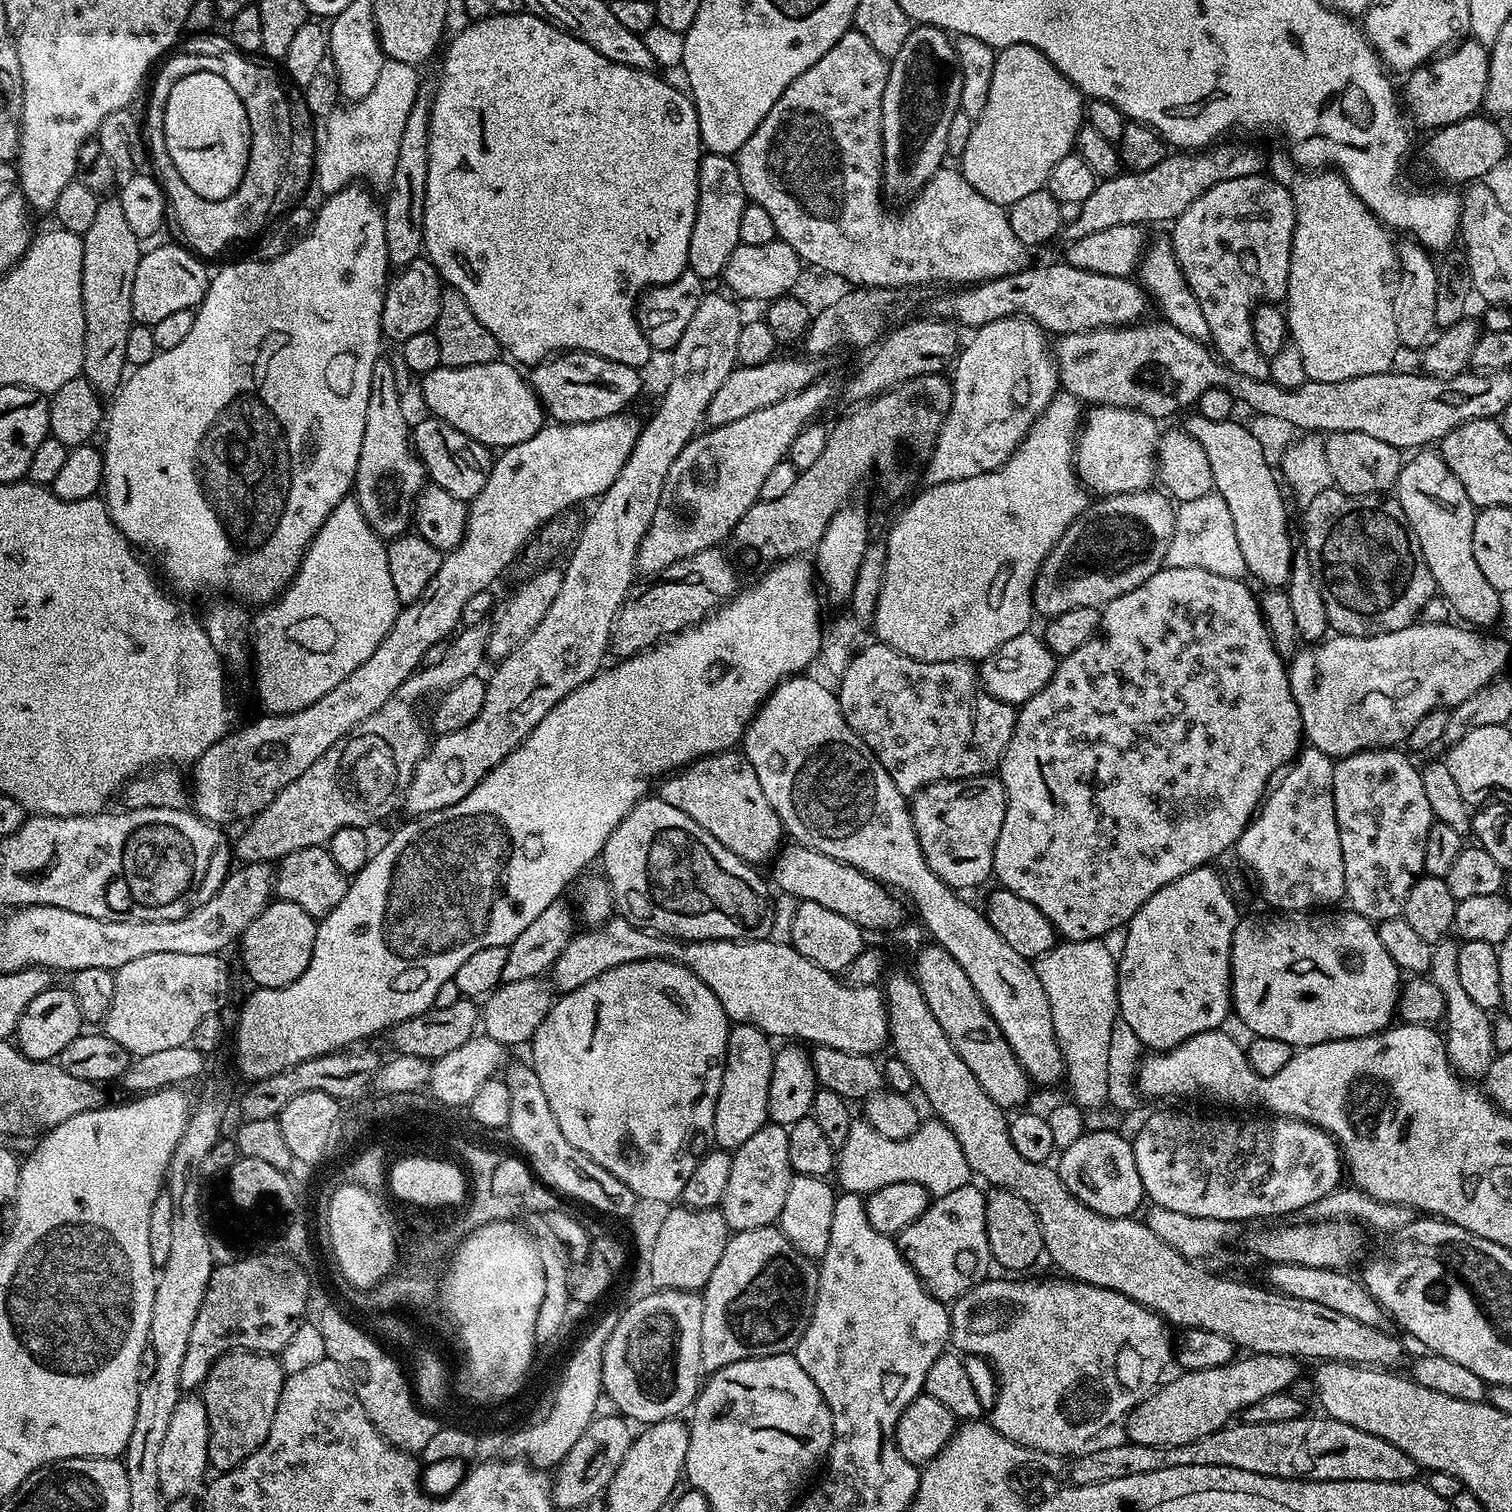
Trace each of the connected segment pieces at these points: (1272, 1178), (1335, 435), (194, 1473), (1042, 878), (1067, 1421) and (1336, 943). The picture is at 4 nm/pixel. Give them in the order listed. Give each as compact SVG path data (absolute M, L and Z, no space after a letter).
M1164 1110L1162 1112L1154 1113L1140 1128L1140 1133L1134 1136L1132 1140L1132 1149L1134 1150L1134 1162L1138 1162L1138 1174L1142 1178L1142 1186L1144 1187L1144 1195L1149 1201L1157 1208L1165 1208L1166 1210L1174 1210L1178 1214L1186 1214L1187 1216L1193 1216L1194 1218L1206 1218L1207 1220L1226 1220L1229 1222L1235 1222L1235 1220L1268 1220L1271 1216L1286 1216L1282 1218L1288 1218L1291 1212L1300 1212L1303 1210L1311 1209L1314 1202L1318 1202L1322 1198L1326 1198L1326 1194L1336 1191L1341 1187L1343 1177L1346 1172L1346 1165L1340 1154L1340 1146L1337 1141L1332 1139L1332 1135L1329 1132L1324 1132L1321 1128L1316 1127L1314 1124L1308 1123L1306 1120L1295 1120L1292 1116L1278 1116L1271 1115L1265 1116L1266 1118L1252 1118L1250 1120L1240 1120L1238 1118L1232 1118L1230 1116L1202 1116L1200 1114L1186 1114L1180 1110Z
M1358 430L1330 432L1323 437L1326 460L1333 474L1333 485L1348 496L1374 496L1388 494L1400 481L1402 467L1401 449L1390 446L1390 442L1381 442L1371 434L1362 434Z
M196 1394L181 1395L178 1406L174 1406L170 1427L166 1429L166 1439L162 1442L162 1451L158 1457L158 1486L160 1495L165 1501L191 1497L193 1495L191 1492L205 1483L204 1471L209 1471L210 1468L209 1442L210 1426L203 1399Z
M1167 566L1160 568L1150 578L1146 578L1146 582L1142 582L1142 586L1138 586L1138 590L1130 590L1130 594L1122 594L1122 598L1114 598L1114 602L1105 604L1100 614L1100 631L1086 642L1082 642L1082 646L1078 646L1078 650L1074 650L1074 654L1063 657L1057 663L1050 682L1046 686L1042 686L1042 690L1038 690L1038 694L1034 694L1034 698L1019 705L1014 734L1006 746L1003 758L1000 759L998 769L1000 781L1003 782L1006 790L1006 818L1002 818L1002 830L999 832L998 842L994 846L992 871L995 879L1000 879L999 887L1018 894L1018 898L1026 898L1026 902L1034 902L1034 906L1038 906L1038 910L1042 910L1042 914L1046 914L1046 918L1050 918L1057 933L1065 941L1099 940L1107 937L1107 932L1112 932L1115 928L1123 929L1128 921L1134 918L1136 911L1154 894L1158 894L1158 890L1162 890L1162 886L1182 878L1182 874L1186 874L1190 870L1211 865L1215 856L1222 855L1227 848L1229 851L1242 834L1242 830L1246 830L1246 826L1256 815L1274 777L1281 770L1287 769L1301 751L1304 726L1298 706L1294 702L1294 694L1290 690L1285 657L1278 654L1272 641L1272 635L1268 633L1268 624L1264 621L1264 613L1260 611L1257 593L1252 593L1244 583L1243 579L1222 578L1222 574L1210 574L1210 570L1201 568L1169 568Z
M989 1278L987 1280L983 1280L981 1284L973 1284L968 1291L962 1293L961 1296L954 1301L950 1308L950 1315L952 1317L952 1335L950 1337L951 1343L953 1345L957 1344L955 1347L959 1349L961 1353L967 1354L969 1357L971 1357L970 1355L981 1356L982 1359L989 1360L989 1362L996 1367L996 1376L998 1379L1000 1379L1000 1389L997 1390L996 1401L994 1401L992 1404L992 1417L990 1417L990 1423L994 1430L998 1430L998 1434L1002 1434L1006 1438L1010 1438L1015 1444L1019 1444L1020 1447L1025 1450L1031 1450L1031 1448L1033 1448L1034 1451L1045 1452L1045 1454L1048 1456L1069 1455L1068 1457L1071 1457L1073 1454L1079 1453L1081 1450L1087 1449L1089 1445L1093 1443L1091 1440L1094 1439L1099 1432L1106 1431L1111 1424L1116 1424L1119 1422L1119 1420L1121 1423L1121 1421L1127 1417L1128 1413L1131 1412L1132 1409L1140 1403L1140 1401L1146 1399L1149 1392L1153 1391L1153 1389L1155 1389L1157 1385L1161 1383L1162 1377L1160 1377L1160 1375L1167 1370L1168 1363L1171 1362L1172 1364L1174 1360L1174 1336L1172 1340L1171 1334L1168 1333L1168 1331L1170 1331L1169 1325L1166 1323L1163 1316L1159 1316L1156 1312L1150 1311L1149 1308L1143 1308L1143 1306L1141 1306L1137 1300L1132 1300L1131 1297L1127 1296L1126 1294L1122 1294L1121 1292L1115 1292L1109 1288L1099 1288L1093 1284L1083 1284L1082 1281L1073 1280L1071 1278L1059 1278L1060 1280L1020 1280L1024 1278L1008 1279L1012 1280L995 1280L995 1278Z
M1309 910L1237 919L1232 939L1232 1006L1252 1036L1279 1038L1293 1049L1383 1032L1397 1015L1402 973L1376 937L1376 924L1357 912Z

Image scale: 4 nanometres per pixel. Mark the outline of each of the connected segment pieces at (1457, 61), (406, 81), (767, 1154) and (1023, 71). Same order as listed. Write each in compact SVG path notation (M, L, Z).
M1464 38L1458 46L1437 55L1427 66L1407 73L1405 80L1408 81L1404 88L1402 84L1402 104L1411 123L1421 124L1427 130L1435 130L1454 122L1462 122L1467 116L1477 115L1481 111L1490 78L1488 54L1489 49L1485 45Z
M385 59L382 74L378 74L378 82L374 82L374 90L370 90L370 94L347 106L338 106L326 117L325 124L328 125L324 132L322 128L322 143L316 153L316 188L318 186L324 194L331 194L341 192L353 182L367 182L373 189L387 189L394 174L394 166L398 163L398 146L402 143L402 130L406 130L406 118L418 98L422 76L416 72L419 72L417 65Z
M765 1122L759 1130L750 1134L750 1138L746 1138L746 1142L742 1142L740 1148L732 1152L730 1179L726 1181L726 1194L722 1201L722 1211L729 1229L737 1233L775 1225L782 1214L782 1206L786 1206L786 1194L790 1194L793 1175L788 1128L782 1124Z
M1029 44L1006 46L996 53L990 95L982 114L975 117L966 150L958 158L959 171L982 198L1010 206L1047 185L1050 170L1075 149L1076 135L1085 120L1085 97L1042 50Z

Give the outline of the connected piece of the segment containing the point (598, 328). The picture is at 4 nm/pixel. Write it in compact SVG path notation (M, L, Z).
M527 10L518 14L493 14L484 16L480 20L472 20L468 25L453 38L447 41L444 52L444 65L440 68L440 81L435 81L436 96L432 100L432 112L430 126L428 127L428 169L426 170L426 198L424 199L424 252L432 265L440 271L441 281L445 285L454 287L460 291L462 298L470 302L470 310L474 310L474 318L494 334L494 338L499 342L501 349L517 365L535 366L545 359L544 348L556 348L552 350L571 350L593 352L602 358L612 359L614 362L625 363L628 367L643 369L643 364L654 356L652 347L646 342L646 338L640 329L640 323L636 321L636 306L638 297L645 290L657 284L669 284L674 282L687 269L688 251L690 250L690 230L694 230L694 218L698 210L698 170L700 169L700 157L702 155L702 145L700 143L700 127L698 126L698 114L696 107L692 105L691 95L687 91L675 88L672 84L667 84L657 73L643 68L632 68L628 64L610 62L610 58L602 58L594 46L586 46L578 37L571 32L557 26L553 21L536 15L535 12Z

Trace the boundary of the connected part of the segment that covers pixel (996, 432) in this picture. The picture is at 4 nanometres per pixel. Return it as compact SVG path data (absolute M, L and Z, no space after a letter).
M1023 316L1002 318L998 322L990 322L975 329L971 336L972 341L969 344L967 341L955 357L954 367L951 369L952 380L950 376L952 401L938 430L934 450L922 468L923 483L925 480L925 485L928 486L958 484L966 478L990 474L1003 468L1004 463L1012 459L1012 455L1024 443L1032 423L1044 413L1060 388L1060 374L1056 371L1056 362L1050 351L1049 337L1033 320Z

